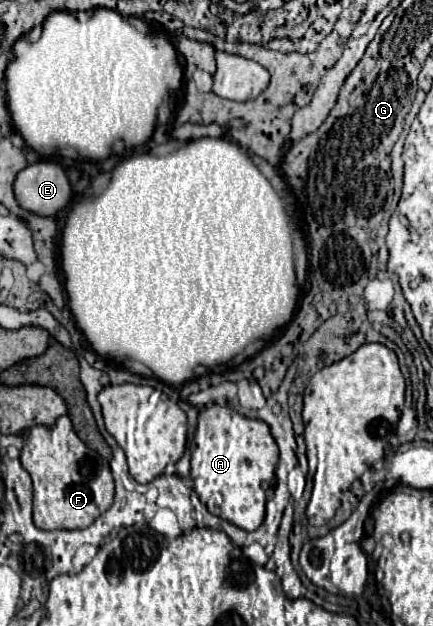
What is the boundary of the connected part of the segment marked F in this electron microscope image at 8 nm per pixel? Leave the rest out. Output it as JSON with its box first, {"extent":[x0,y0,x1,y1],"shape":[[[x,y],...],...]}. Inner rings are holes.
{"extent":[21,416,113,530],"shape":[[[61,416],[53,426],[33,426],[21,450],[21,464],[33,480],[33,522],[41,530],[87,528],[113,504],[109,462],[79,440],[69,416]]]}

